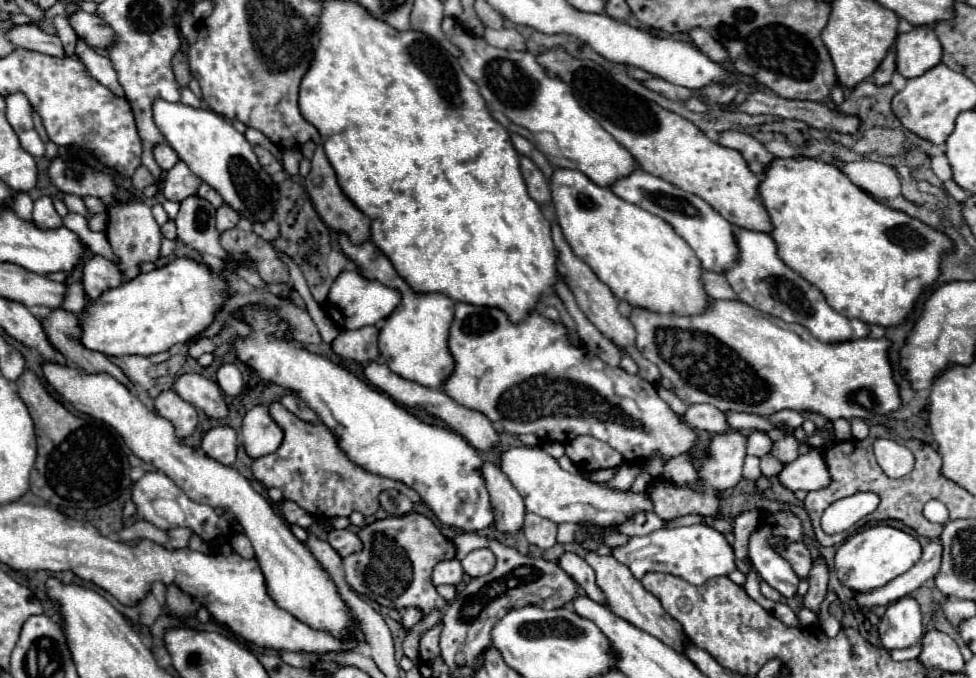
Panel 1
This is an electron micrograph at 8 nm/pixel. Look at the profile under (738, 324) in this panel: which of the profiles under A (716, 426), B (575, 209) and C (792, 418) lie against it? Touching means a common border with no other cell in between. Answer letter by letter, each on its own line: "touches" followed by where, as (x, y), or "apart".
A: touches (709, 404)
B: touches (672, 313)
C: touches (783, 409)

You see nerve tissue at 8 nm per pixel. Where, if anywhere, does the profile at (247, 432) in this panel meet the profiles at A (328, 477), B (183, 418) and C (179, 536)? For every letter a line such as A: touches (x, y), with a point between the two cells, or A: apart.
A: touches (281, 432)
B: apart
C: apart

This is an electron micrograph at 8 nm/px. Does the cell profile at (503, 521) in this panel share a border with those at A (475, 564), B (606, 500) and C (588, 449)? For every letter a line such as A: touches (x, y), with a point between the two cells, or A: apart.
A: apart
B: touches (513, 486)
C: apart

